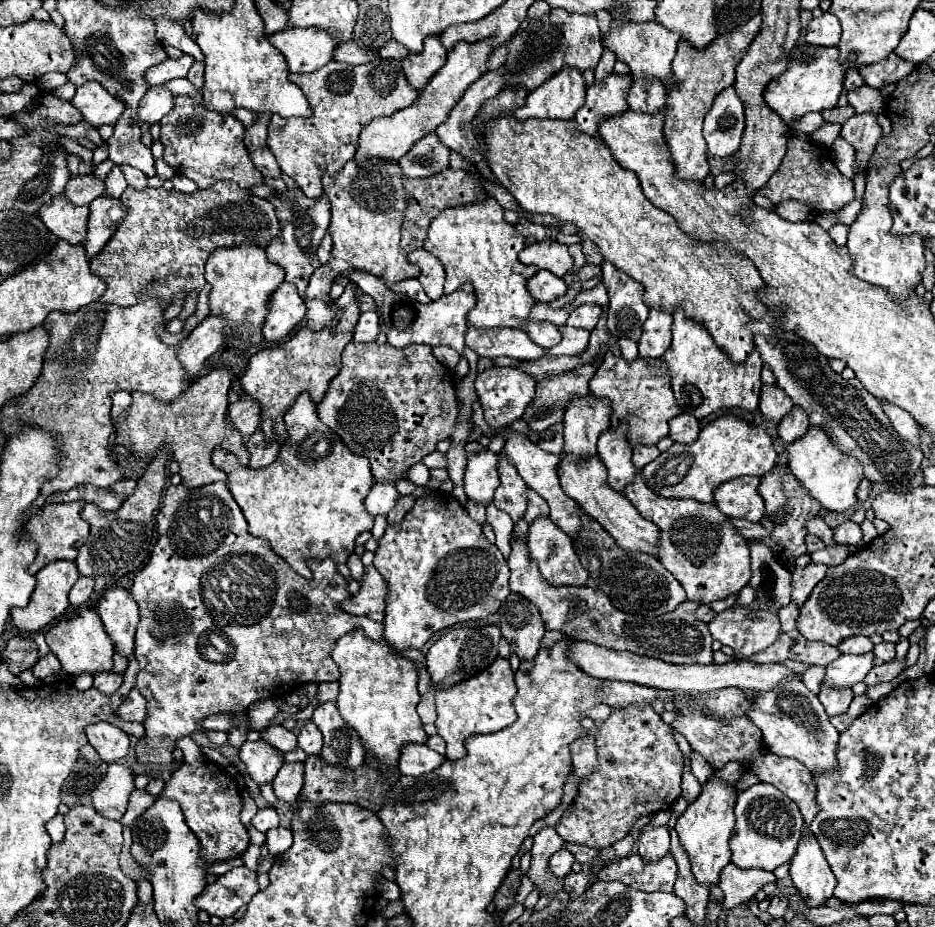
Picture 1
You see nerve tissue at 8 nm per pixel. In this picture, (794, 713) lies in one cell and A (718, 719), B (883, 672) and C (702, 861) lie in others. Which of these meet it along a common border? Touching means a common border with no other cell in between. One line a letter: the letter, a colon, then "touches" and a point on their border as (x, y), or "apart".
A: touches (767, 746)
B: apart
C: apart

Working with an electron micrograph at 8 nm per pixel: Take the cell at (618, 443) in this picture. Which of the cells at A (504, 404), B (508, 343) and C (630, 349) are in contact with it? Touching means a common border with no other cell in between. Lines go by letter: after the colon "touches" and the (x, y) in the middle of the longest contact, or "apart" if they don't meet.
A: apart
B: apart
C: apart

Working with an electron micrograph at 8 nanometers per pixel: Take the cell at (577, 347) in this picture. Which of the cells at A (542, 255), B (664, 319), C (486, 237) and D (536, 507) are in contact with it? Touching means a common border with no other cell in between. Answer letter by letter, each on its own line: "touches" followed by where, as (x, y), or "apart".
A: apart
B: apart
C: touches (560, 339)
D: apart

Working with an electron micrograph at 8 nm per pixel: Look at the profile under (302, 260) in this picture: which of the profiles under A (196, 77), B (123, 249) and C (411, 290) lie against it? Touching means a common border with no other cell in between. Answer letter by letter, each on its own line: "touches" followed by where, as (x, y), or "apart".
A: apart
B: touches (278, 220)
C: apart

